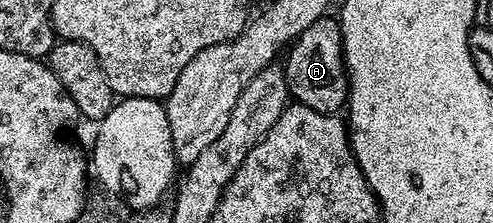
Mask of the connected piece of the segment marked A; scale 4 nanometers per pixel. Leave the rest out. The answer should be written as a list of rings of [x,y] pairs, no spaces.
[[[333,16],[316,19],[308,31],[294,38],[285,54],[286,86],[290,88],[290,97],[312,111],[337,114],[338,108],[345,106],[350,91],[350,78],[346,76],[346,67],[342,60],[342,26]]]

